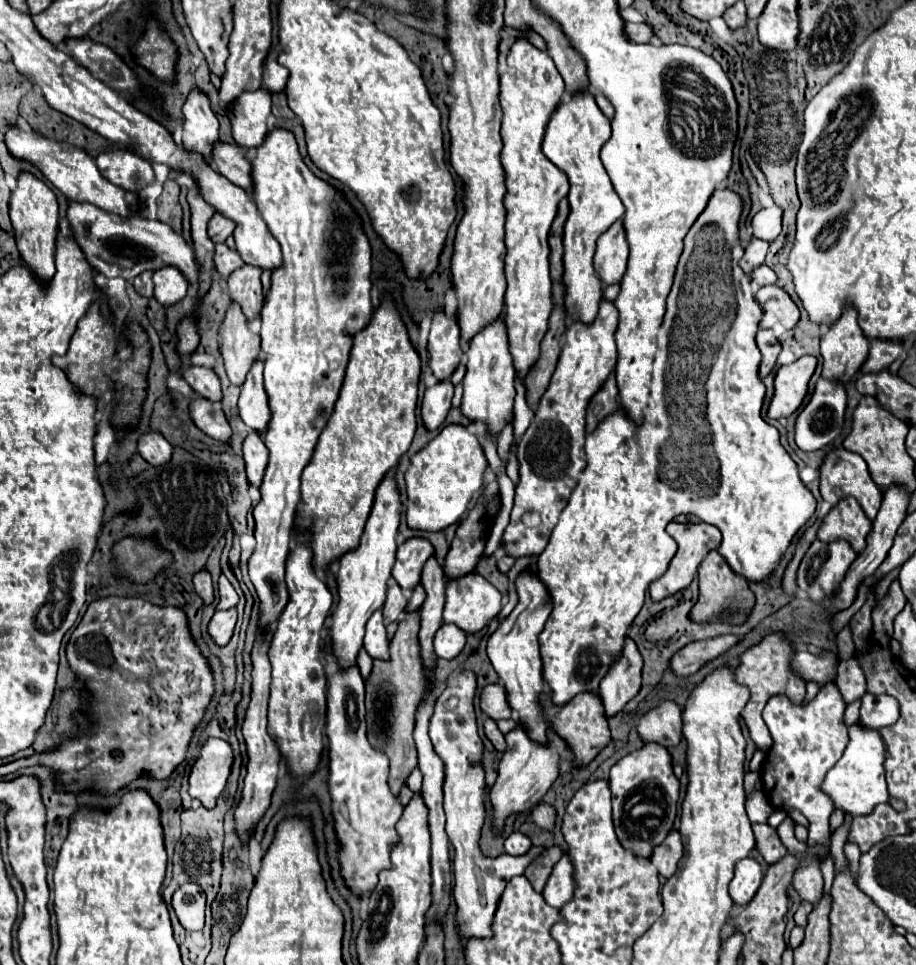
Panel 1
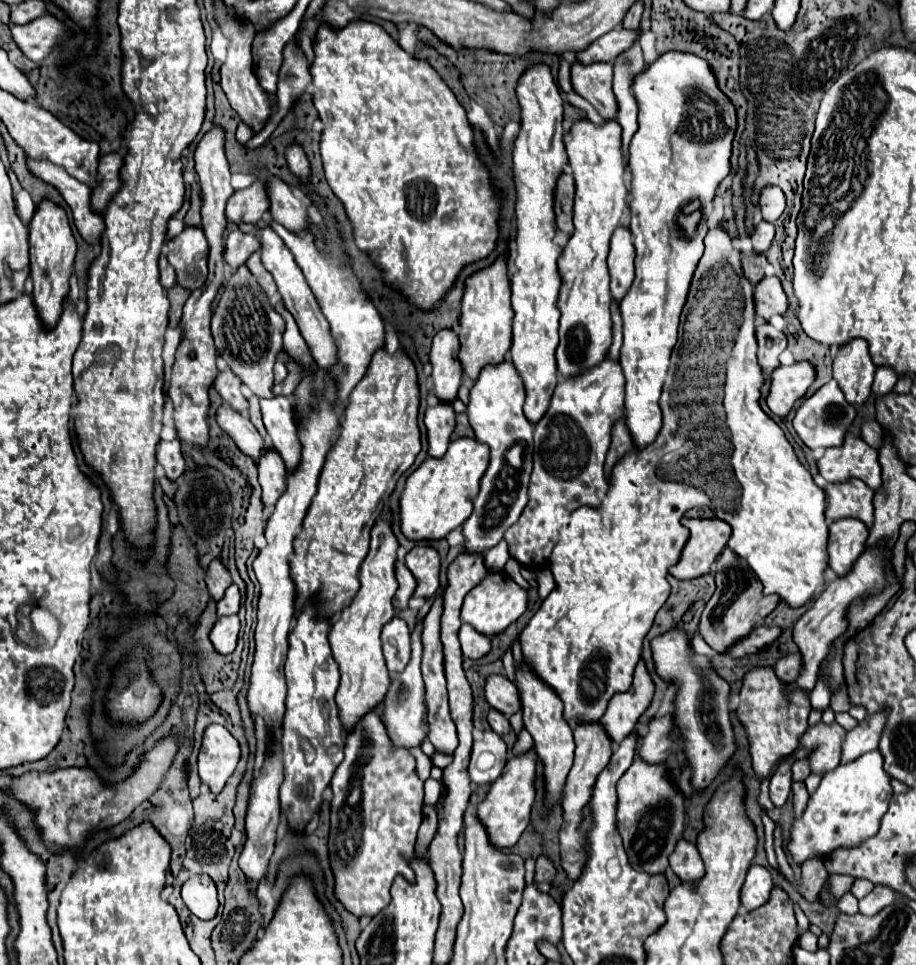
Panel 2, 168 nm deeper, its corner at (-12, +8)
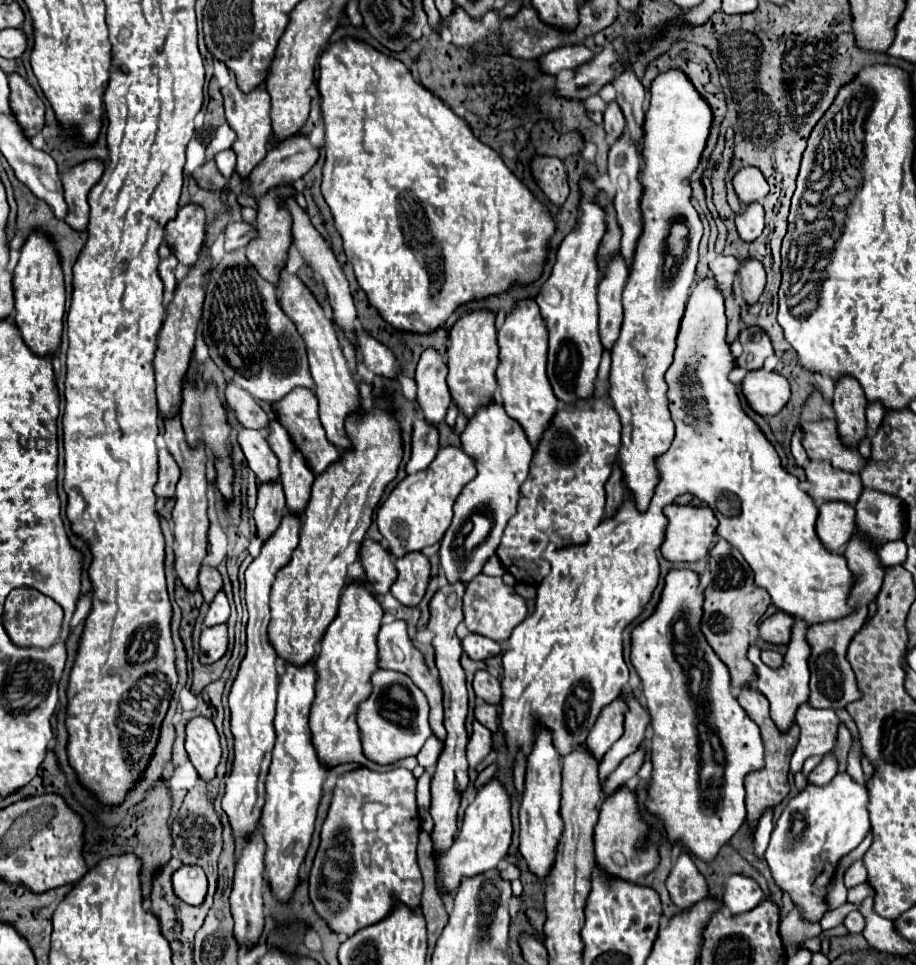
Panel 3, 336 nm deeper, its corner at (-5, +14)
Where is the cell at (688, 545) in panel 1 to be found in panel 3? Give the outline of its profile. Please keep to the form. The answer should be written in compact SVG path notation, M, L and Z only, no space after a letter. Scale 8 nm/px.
M671 503L663 509L665 517L667 517L667 529L665 529L665 541L661 545L661 553L665 559L669 559L671 563L693 563L699 561L707 555L709 543L713 541L713 533L717 529L717 519L715 513L707 507L693 507L693 505L677 505Z

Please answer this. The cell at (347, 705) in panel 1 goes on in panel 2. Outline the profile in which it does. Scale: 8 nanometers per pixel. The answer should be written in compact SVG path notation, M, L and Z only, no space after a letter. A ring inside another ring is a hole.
M368 711L358 719L356 727L346 735L344 761L338 765L332 777L332 827L330 827L330 865L336 875L336 897L358 917L378 915L390 903L390 885L400 873L408 881L414 879L414 871L408 867L408 859L414 853L416 833L422 823L424 789L416 775L414 757L394 747L386 733L384 723L376 711ZM372 811L382 811L388 819L388 829L372 827Z

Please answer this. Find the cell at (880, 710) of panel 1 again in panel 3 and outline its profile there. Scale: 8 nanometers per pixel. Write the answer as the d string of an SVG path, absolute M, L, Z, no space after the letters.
M829 753L821 765L817 765L809 777L807 777L807 783L809 785L827 785L837 773L837 759L835 759L835 753Z

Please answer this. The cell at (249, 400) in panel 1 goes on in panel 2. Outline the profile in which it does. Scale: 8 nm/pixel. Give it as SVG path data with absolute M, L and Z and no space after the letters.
M284 395L260 399L260 409L274 449L284 459L286 467L296 467L296 459L300 459L300 441L296 439L292 401Z

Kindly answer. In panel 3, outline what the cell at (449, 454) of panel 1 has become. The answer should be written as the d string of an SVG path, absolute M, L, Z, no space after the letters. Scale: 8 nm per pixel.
M441 447L429 469L407 475L385 499L377 511L377 525L387 541L389 553L399 559L405 553L421 551L433 543L439 543L445 529L453 519L453 503L459 497L465 483L475 477L475 465L469 455L459 447Z

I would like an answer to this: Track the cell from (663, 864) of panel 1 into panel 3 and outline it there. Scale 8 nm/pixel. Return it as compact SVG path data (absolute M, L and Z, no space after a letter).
M681 853L675 867L671 869L671 875L667 879L667 889L671 901L683 911L691 909L695 903L703 901L709 895L709 887L703 875L697 871L695 863L687 853Z

